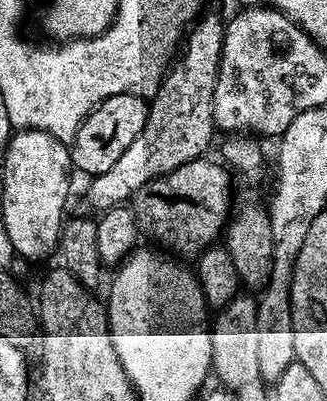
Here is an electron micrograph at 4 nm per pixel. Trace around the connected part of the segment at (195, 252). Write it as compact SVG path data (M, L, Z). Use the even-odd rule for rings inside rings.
M200 158L173 170L167 176L161 176L157 180L146 184L141 191L135 193L133 197L133 211L136 220L139 221L142 231L147 232L164 249L172 248L175 252L180 252L183 256L198 257L204 248L214 245L215 240L224 235L225 229L229 224L227 211L231 208L231 184L233 176L222 163L214 159Z

